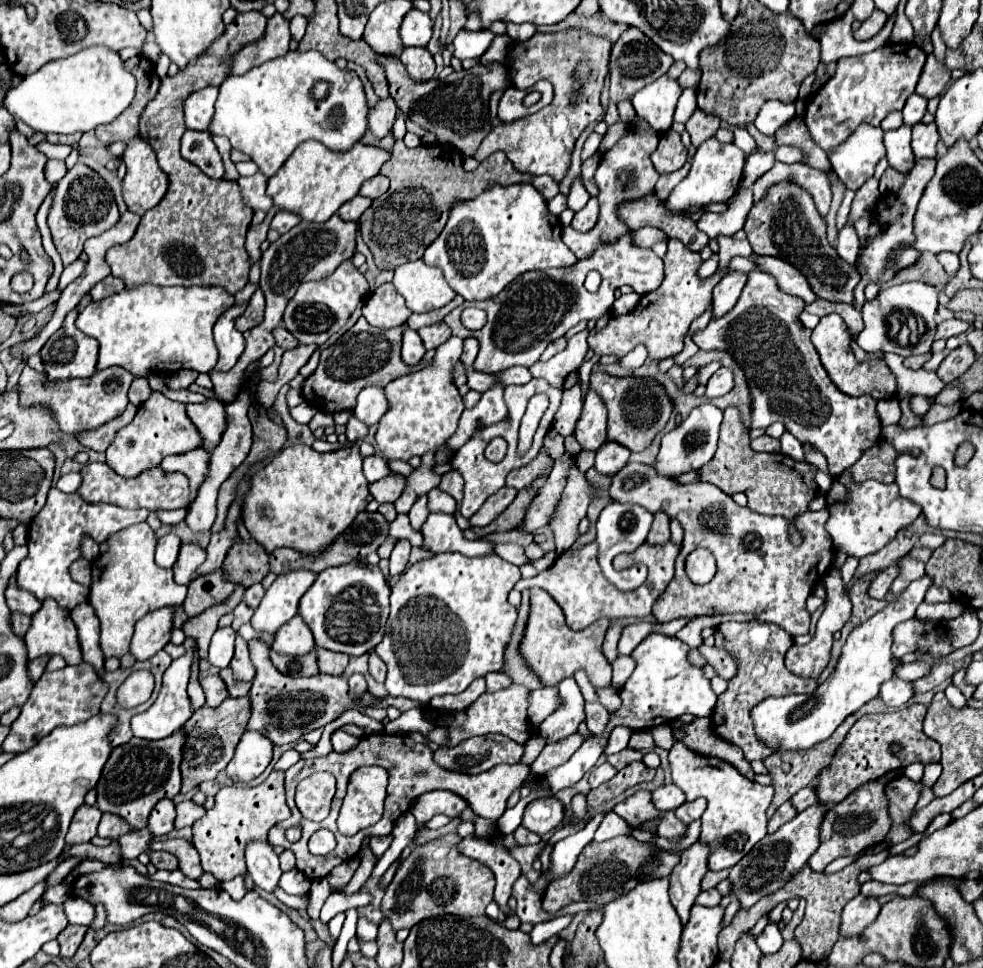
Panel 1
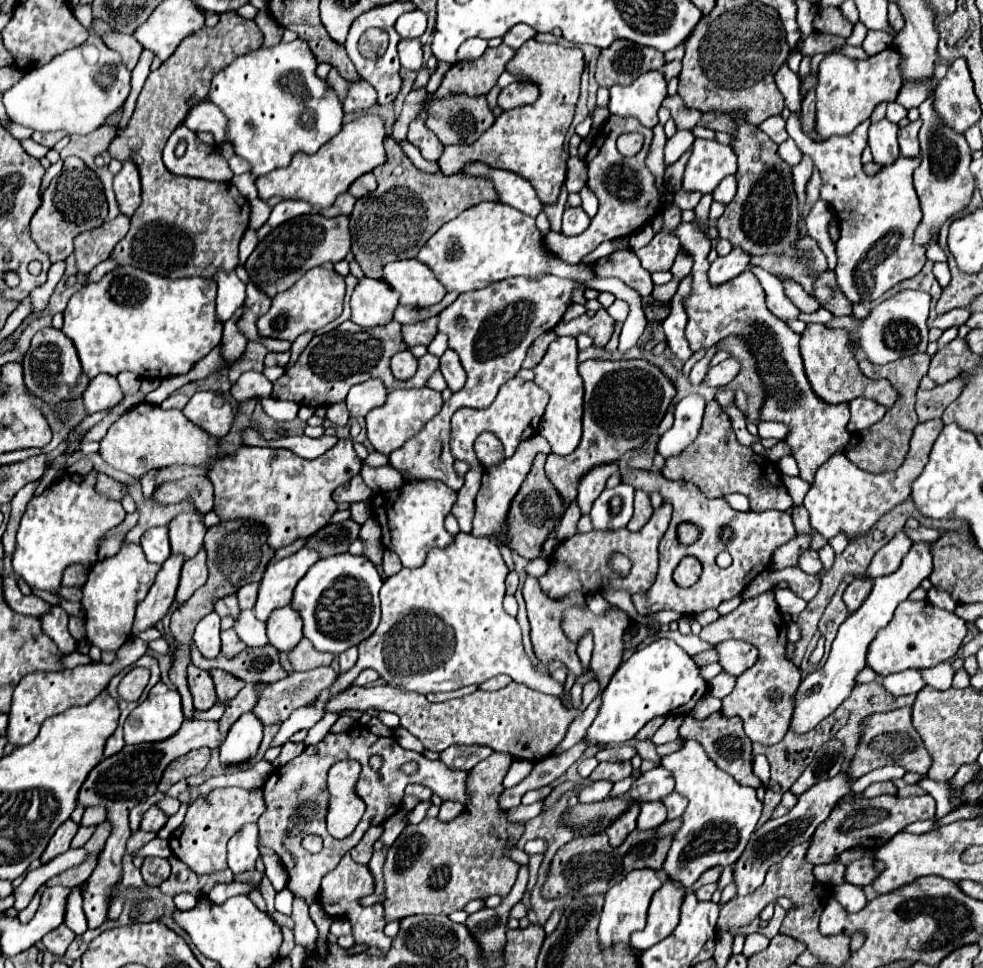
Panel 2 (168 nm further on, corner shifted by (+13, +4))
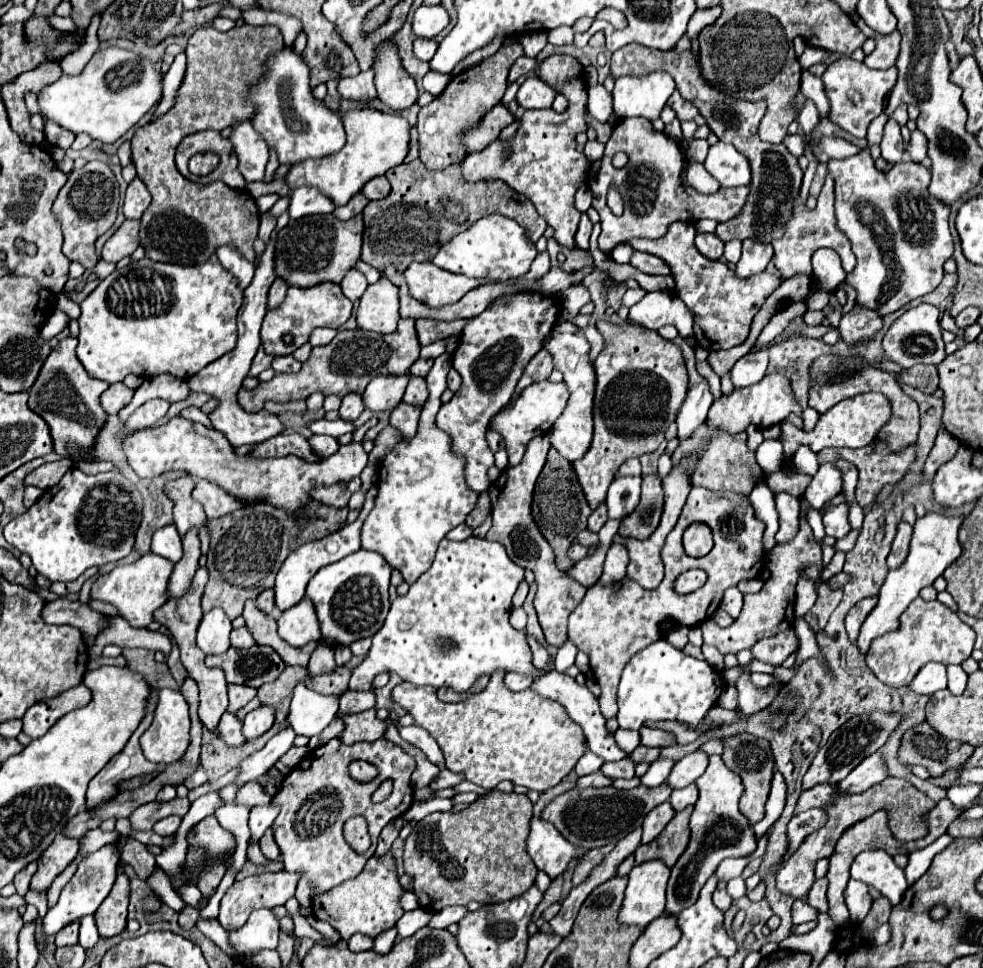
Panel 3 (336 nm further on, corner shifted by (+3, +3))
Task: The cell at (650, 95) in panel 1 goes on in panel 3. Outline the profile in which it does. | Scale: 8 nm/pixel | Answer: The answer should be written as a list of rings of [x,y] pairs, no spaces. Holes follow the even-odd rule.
[[[667,72],[617,78],[613,88],[615,114],[619,118],[643,116],[647,120],[657,120],[673,92],[675,80]]]

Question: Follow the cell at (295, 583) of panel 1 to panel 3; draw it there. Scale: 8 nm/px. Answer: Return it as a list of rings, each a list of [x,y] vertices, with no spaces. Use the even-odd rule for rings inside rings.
[[[374,484],[367,492],[365,502],[362,510],[360,511],[359,518],[353,522],[353,524],[347,524],[345,528],[321,538],[321,540],[311,540],[303,546],[299,546],[293,554],[287,556],[287,560],[283,562],[281,570],[277,572],[277,580],[275,580],[275,608],[277,610],[287,610],[291,606],[295,606],[303,596],[305,596],[305,588],[307,588],[307,582],[327,564],[331,562],[337,562],[353,552],[357,552],[361,548],[361,527],[368,516],[370,510],[374,507],[375,497],[377,495],[377,485]]]

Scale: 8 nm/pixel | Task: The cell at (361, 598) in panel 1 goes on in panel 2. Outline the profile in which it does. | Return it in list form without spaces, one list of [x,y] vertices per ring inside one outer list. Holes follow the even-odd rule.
[[[343,553],[319,559],[295,587],[291,605],[301,615],[305,623],[303,633],[313,647],[339,655],[341,651],[359,645],[377,629],[381,617],[379,589],[381,575],[375,565],[363,555]]]

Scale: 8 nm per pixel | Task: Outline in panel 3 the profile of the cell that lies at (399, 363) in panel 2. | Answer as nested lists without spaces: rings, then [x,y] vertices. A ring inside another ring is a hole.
[[[409,374],[409,384],[407,384],[407,390],[405,390],[405,396],[403,400],[407,404],[425,404],[429,392],[427,392],[427,384],[425,384],[425,378],[421,376],[415,376],[415,374]]]

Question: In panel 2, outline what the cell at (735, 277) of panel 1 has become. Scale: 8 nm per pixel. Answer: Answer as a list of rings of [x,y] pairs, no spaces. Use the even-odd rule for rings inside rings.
[[[733,247],[733,251],[725,257],[717,257],[717,261],[713,261],[711,269],[709,269],[709,281],[713,285],[721,285],[729,279],[735,279],[739,273],[743,273],[749,267],[751,255],[745,253],[739,247]]]

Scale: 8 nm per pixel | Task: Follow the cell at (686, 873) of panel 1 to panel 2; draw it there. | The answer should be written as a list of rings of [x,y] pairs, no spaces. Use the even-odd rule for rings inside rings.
[[[663,881],[663,887],[655,893],[655,899],[649,905],[645,929],[631,935],[631,947],[635,951],[647,951],[667,935],[671,935],[671,931],[679,923],[679,907],[685,893],[685,889],[675,889],[671,881]]]

